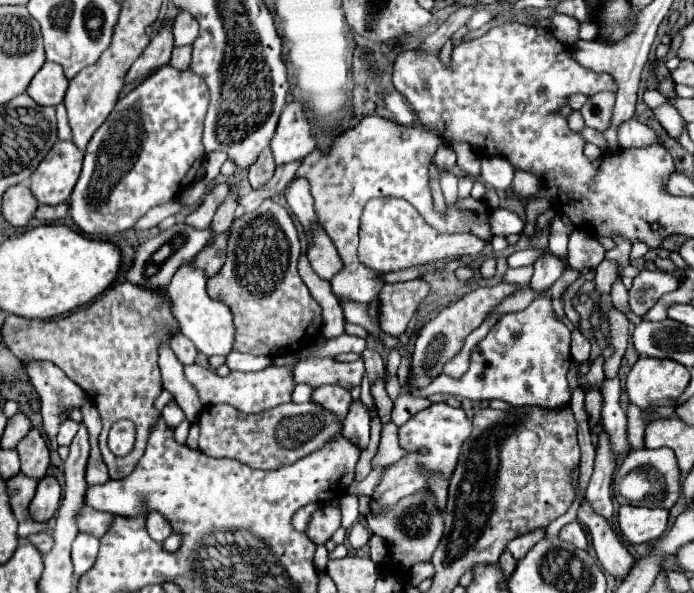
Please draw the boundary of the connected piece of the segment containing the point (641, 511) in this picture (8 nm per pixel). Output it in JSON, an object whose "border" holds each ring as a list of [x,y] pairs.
{"border":[[[620,506],[618,524],[632,544],[646,544],[660,538],[668,526],[668,510],[644,506]]]}

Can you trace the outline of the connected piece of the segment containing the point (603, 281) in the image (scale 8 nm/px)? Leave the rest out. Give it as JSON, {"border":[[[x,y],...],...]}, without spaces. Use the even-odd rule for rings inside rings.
{"border":[[[602,260],[596,268],[596,290],[602,294],[602,292],[610,292],[610,286],[612,282],[616,280],[618,276],[618,264],[612,262],[612,260]]]}

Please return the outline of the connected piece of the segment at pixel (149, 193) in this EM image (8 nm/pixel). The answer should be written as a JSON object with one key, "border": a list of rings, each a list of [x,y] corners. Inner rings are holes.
{"border":[[[168,64],[140,82],[130,94],[122,96],[106,122],[88,142],[82,174],[68,198],[70,218],[74,224],[92,238],[108,238],[130,230],[150,208],[180,196],[180,192],[196,178],[196,172],[206,156],[202,144],[206,108],[208,88],[200,76],[190,70],[176,70]]]}

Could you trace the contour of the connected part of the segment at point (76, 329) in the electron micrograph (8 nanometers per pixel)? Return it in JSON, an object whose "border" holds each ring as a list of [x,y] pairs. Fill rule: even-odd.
{"border":[[[116,282],[96,300],[92,300],[86,308],[78,308],[76,312],[62,316],[58,320],[28,320],[20,316],[8,316],[2,326],[2,340],[12,350],[12,354],[18,356],[20,360],[36,358],[36,360],[50,360],[58,364],[58,368],[62,368],[70,380],[74,380],[82,390],[86,390],[88,398],[92,398],[92,402],[96,404],[102,416],[104,428],[100,434],[100,450],[110,470],[110,478],[124,478],[136,468],[140,456],[144,454],[150,426],[158,420],[158,410],[154,408],[154,400],[162,392],[162,380],[160,380],[158,362],[156,362],[158,342],[168,340],[172,332],[178,332],[178,328],[176,328],[176,320],[168,314],[168,298],[160,300],[160,296],[152,296],[152,292],[144,292],[144,288],[134,288],[134,284],[128,284],[128,282]],[[122,418],[132,420],[136,424],[136,444],[126,456],[116,456],[110,452],[106,438],[108,438],[110,426]]]}

